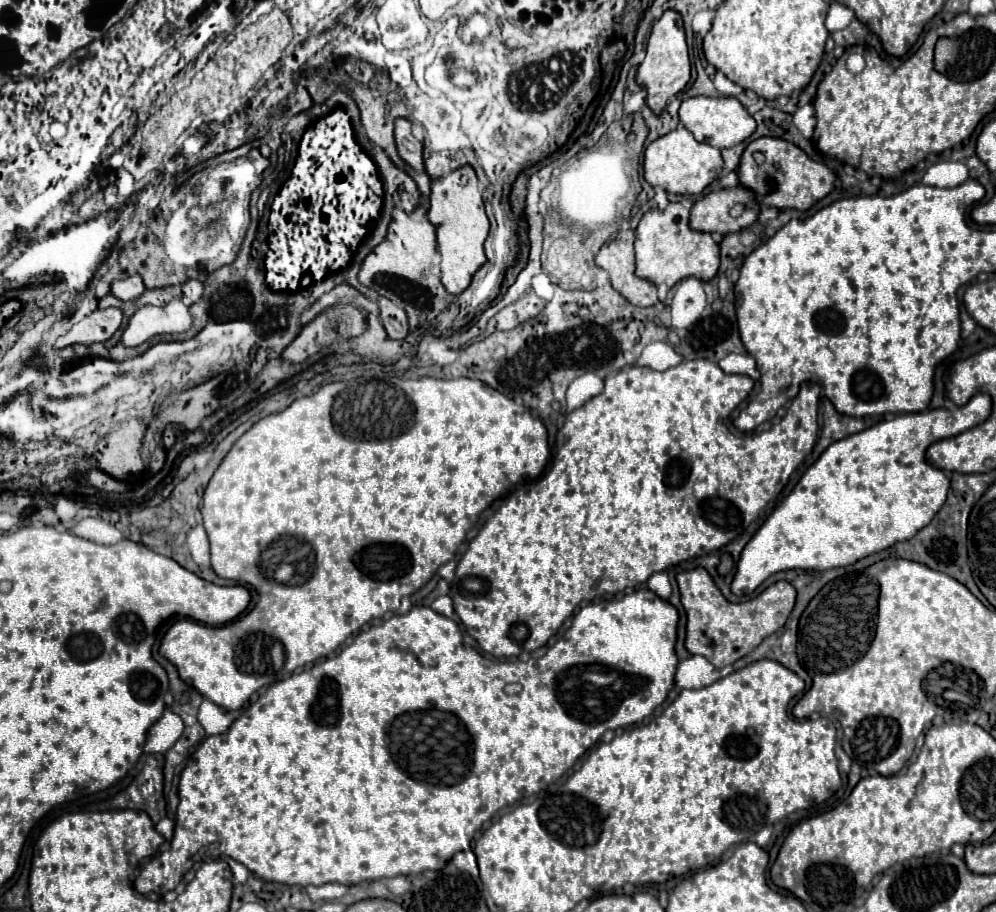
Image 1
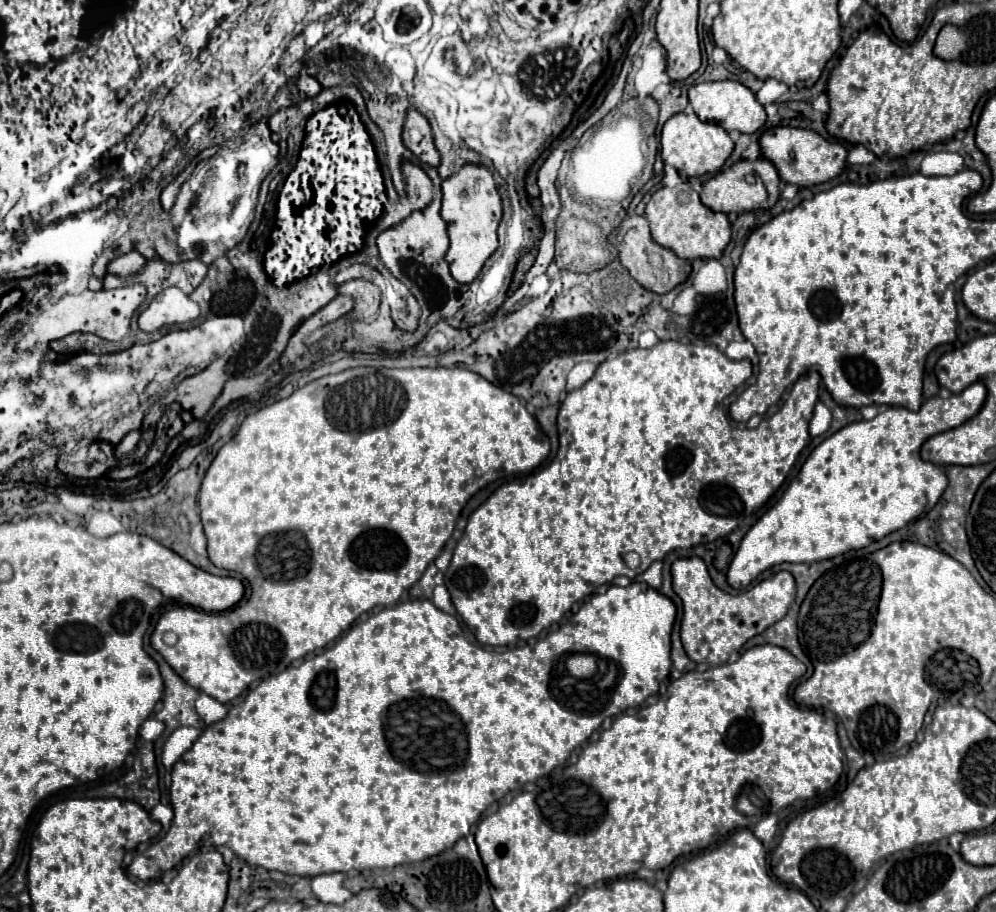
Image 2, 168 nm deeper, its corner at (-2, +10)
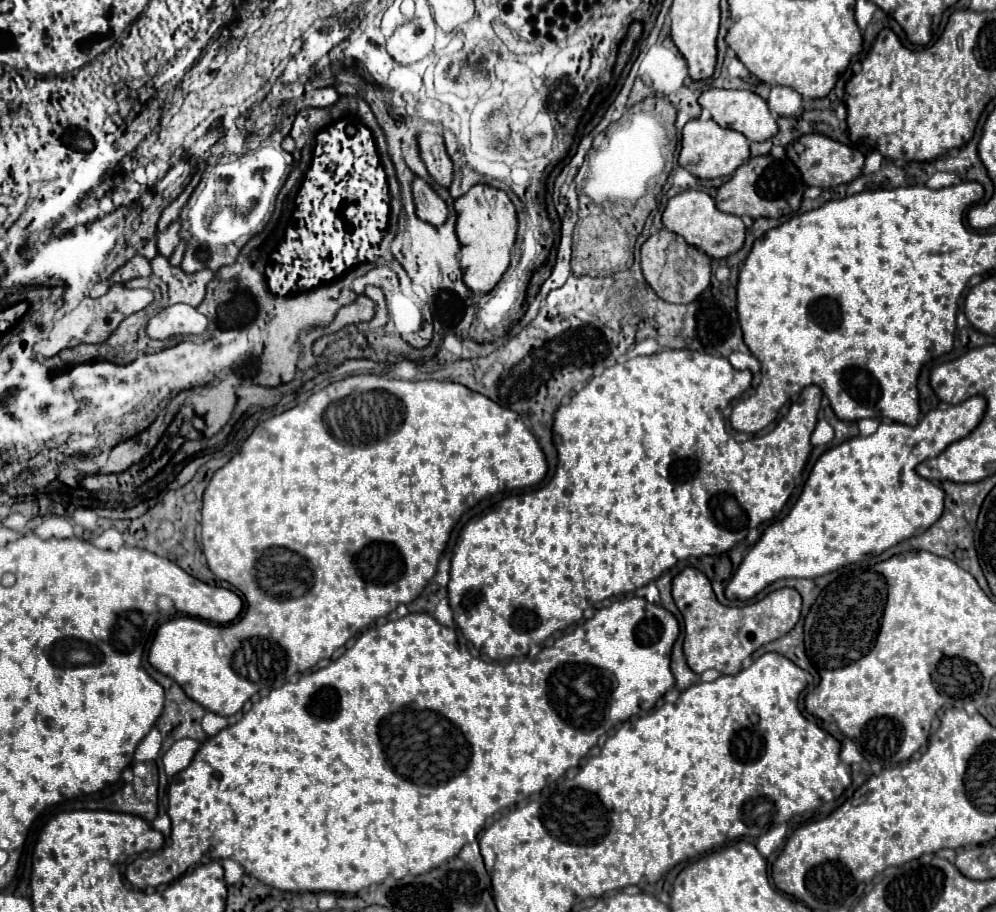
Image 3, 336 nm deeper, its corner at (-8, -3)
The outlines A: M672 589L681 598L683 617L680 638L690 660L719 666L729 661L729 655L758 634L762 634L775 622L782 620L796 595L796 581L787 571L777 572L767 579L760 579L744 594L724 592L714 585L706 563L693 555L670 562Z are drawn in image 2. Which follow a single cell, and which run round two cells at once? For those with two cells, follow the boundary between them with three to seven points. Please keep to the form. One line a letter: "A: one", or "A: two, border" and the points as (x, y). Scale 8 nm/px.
A: one

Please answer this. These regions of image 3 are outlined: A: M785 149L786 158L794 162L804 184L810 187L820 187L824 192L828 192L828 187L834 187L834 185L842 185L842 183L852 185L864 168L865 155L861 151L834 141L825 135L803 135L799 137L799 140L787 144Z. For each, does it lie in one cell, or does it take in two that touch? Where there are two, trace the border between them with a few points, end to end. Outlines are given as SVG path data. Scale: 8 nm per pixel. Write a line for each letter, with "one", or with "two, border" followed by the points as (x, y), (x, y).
A: one

